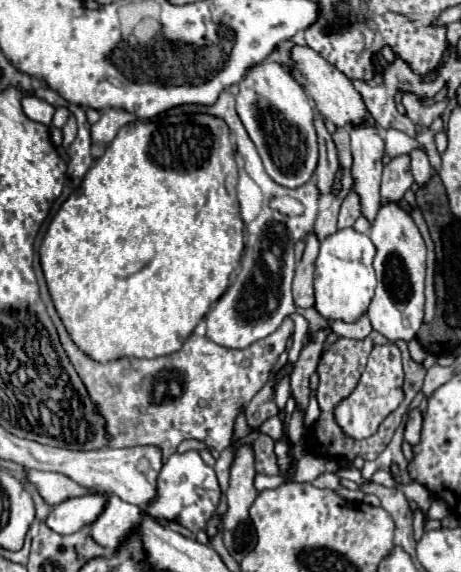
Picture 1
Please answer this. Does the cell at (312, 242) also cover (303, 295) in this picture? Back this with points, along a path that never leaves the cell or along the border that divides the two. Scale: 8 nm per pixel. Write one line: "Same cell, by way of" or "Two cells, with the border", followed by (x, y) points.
Same cell, by way of (308, 269)

